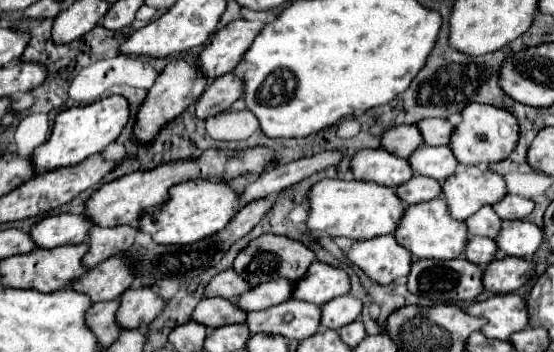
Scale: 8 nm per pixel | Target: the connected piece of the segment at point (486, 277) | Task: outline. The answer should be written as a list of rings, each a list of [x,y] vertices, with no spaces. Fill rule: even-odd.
[[[495,258],[483,270],[483,286],[493,294],[505,294],[521,288],[533,274],[533,264],[523,258]]]

